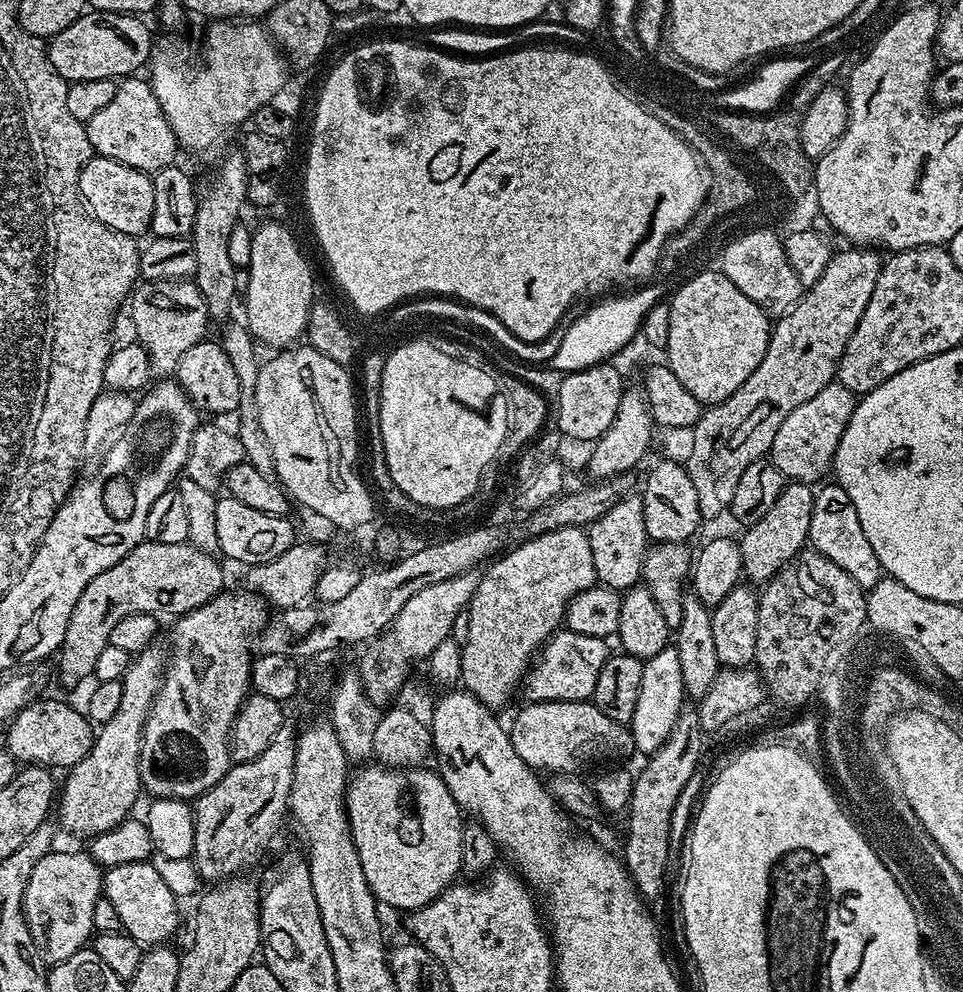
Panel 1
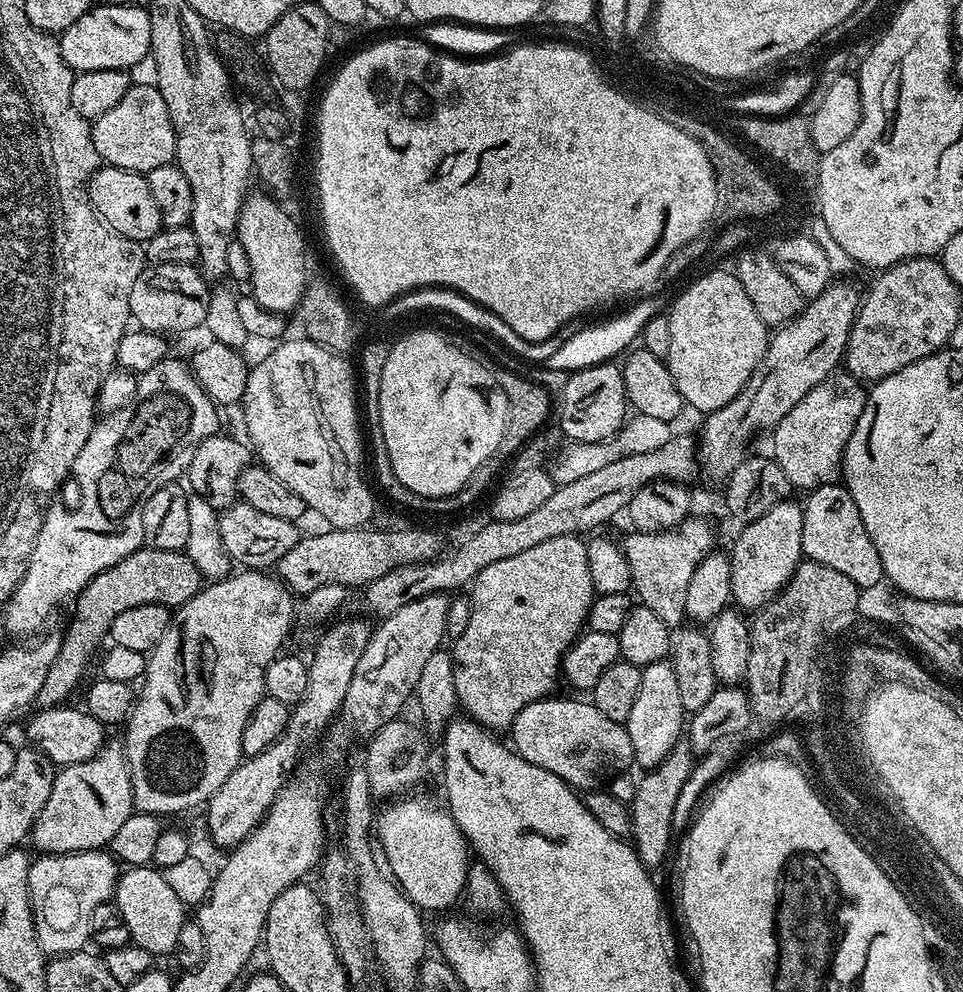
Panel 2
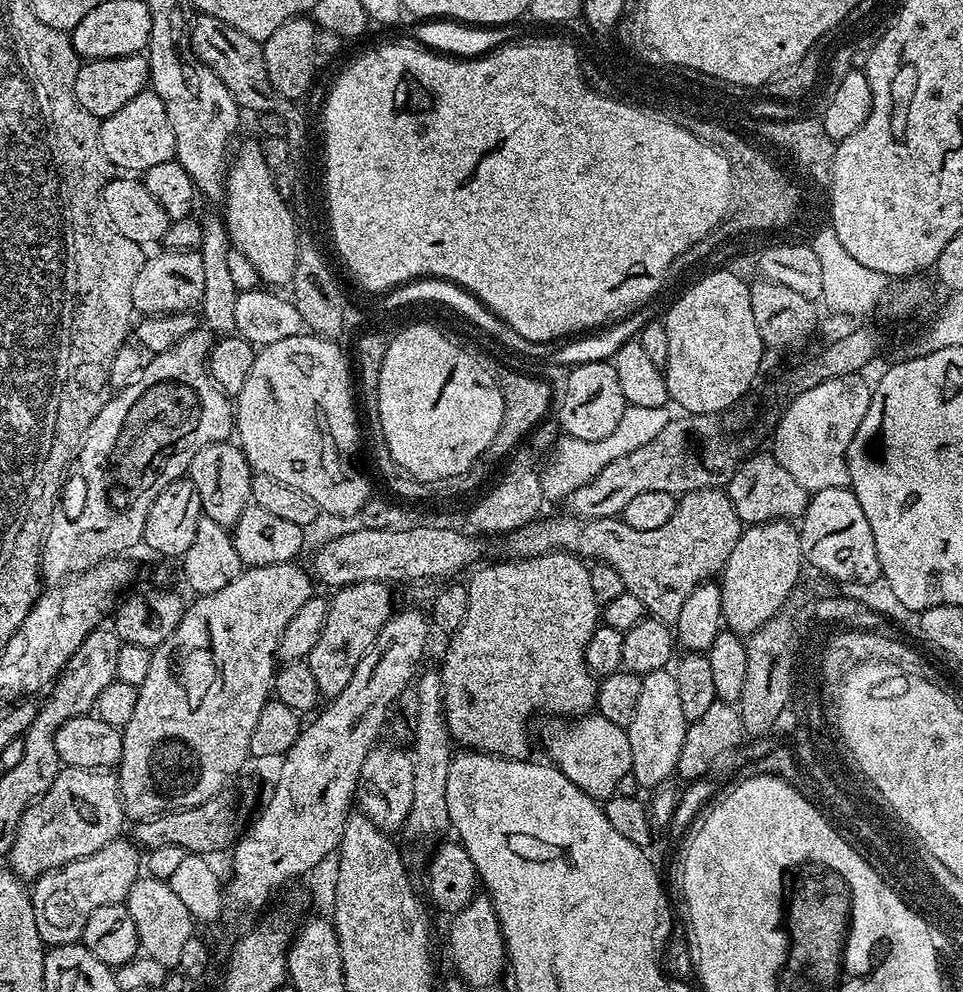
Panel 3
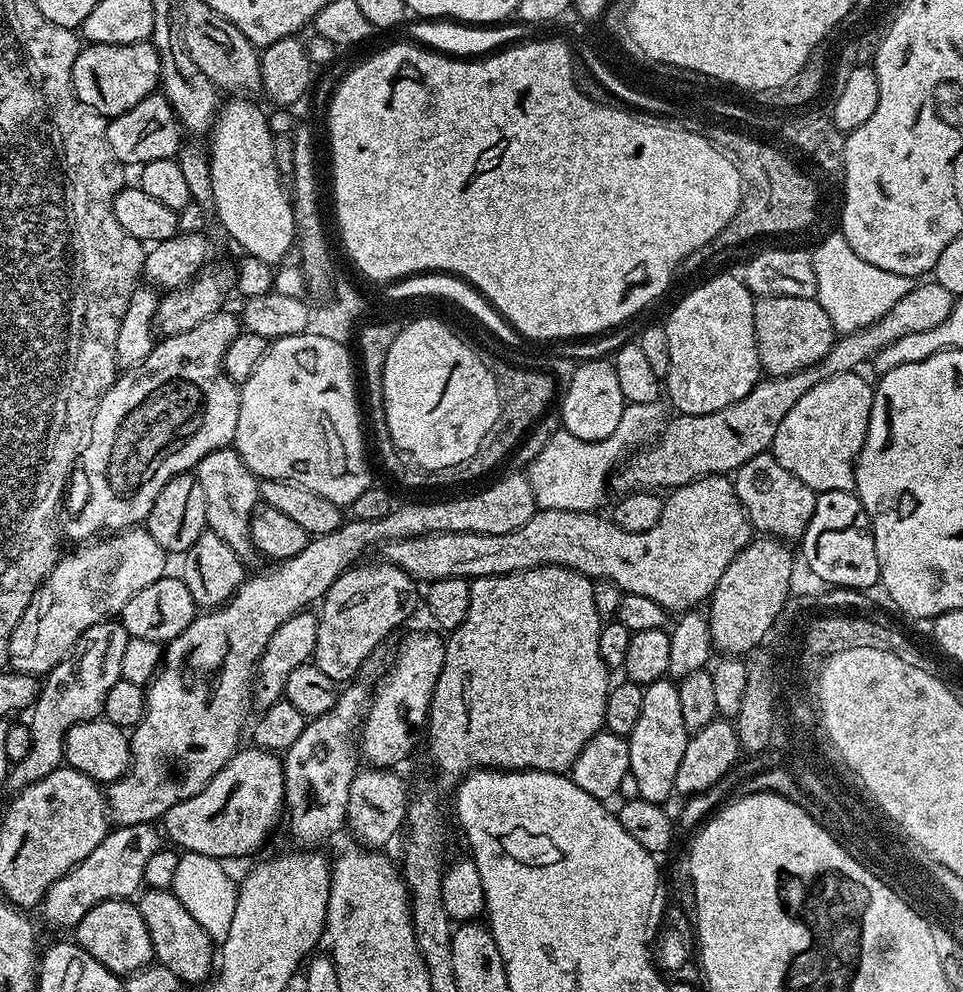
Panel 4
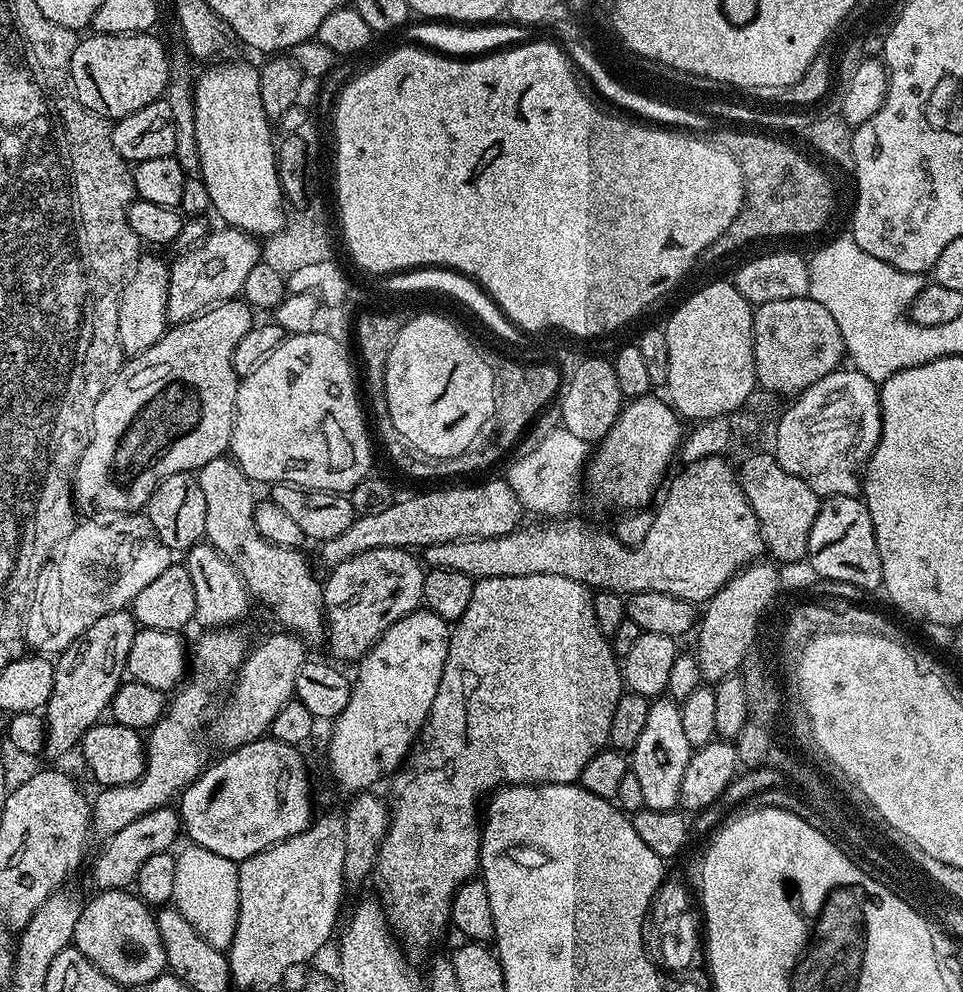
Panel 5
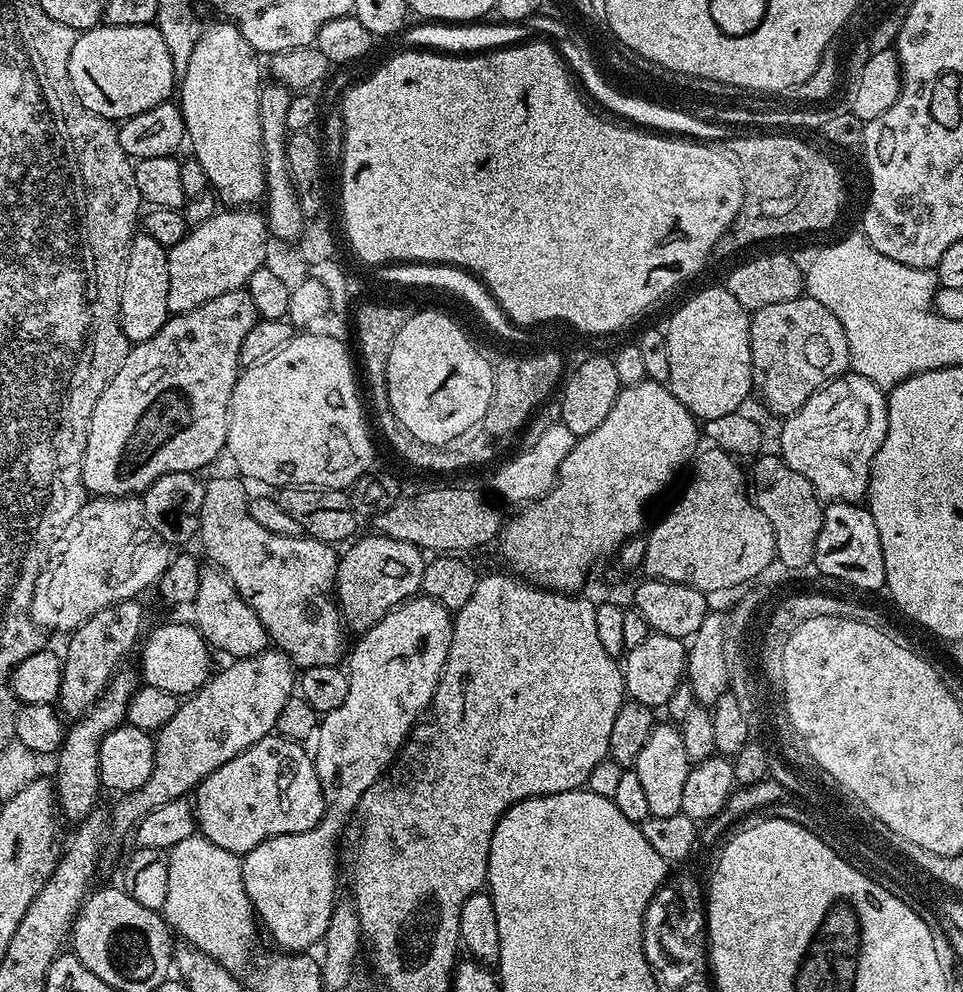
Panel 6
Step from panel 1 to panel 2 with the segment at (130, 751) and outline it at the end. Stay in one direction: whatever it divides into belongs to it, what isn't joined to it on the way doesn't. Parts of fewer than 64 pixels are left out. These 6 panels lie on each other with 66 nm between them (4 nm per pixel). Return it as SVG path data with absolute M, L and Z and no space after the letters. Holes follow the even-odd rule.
M105 747L99 756L86 762L63 765L54 778L54 786L50 790L50 798L46 798L46 806L38 814L32 824L30 844L40 854L59 854L62 852L94 852L111 845L114 834L122 827L122 822L130 818L134 811L132 802L132 783L128 759L124 756L123 747Z

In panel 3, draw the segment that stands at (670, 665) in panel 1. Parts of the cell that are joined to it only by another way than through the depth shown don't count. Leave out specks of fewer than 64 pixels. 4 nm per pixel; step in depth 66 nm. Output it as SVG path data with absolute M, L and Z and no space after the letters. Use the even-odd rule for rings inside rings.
M671 671L651 672L642 677L642 694L638 698L638 707L634 709L634 718L627 726L633 758L631 774L641 789L655 790L676 776L678 754L682 754L682 742L686 742L689 723L682 714L678 682Z

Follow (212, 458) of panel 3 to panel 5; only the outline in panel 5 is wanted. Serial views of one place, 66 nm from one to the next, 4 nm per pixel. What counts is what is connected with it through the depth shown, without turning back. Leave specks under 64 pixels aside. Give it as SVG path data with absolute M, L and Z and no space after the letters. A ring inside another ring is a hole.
M221 458L214 462L206 462L206 466L198 469L202 494L206 494L206 530L204 531L207 543L212 544L238 570L244 579L244 587L253 597L256 596L276 615L281 629L293 634L299 634L305 641L311 642L325 635L326 621L324 619L324 586L318 579L312 577L308 569L308 560L303 556L300 548L287 548L271 544L258 530L252 521L250 500L248 504L248 487L250 481L243 470L231 458Z

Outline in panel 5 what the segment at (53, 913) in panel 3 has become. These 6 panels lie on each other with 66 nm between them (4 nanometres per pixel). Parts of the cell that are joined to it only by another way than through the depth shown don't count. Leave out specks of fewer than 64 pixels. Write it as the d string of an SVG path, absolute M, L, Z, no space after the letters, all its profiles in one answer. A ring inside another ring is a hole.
M172 806L156 808L150 814L146 814L142 818L138 818L134 822L130 822L130 826L126 826L126 830L118 830L118 834L114 834L103 845L104 848L100 852L100 857L92 864L92 880L100 890L109 888L127 889L137 879L141 866L148 858L154 855L162 855L167 853L175 842L176 835L179 837L182 832L182 825L177 809Z

